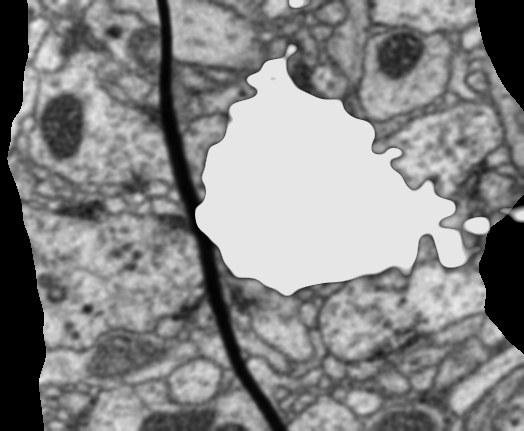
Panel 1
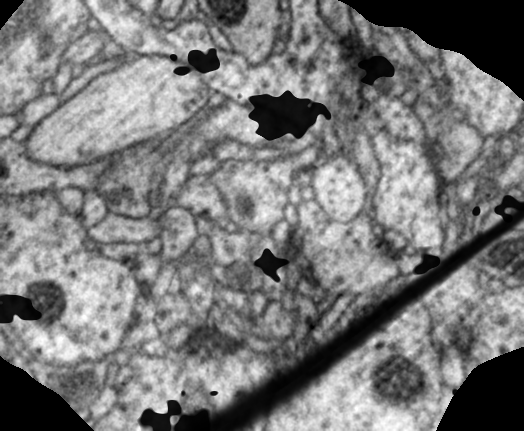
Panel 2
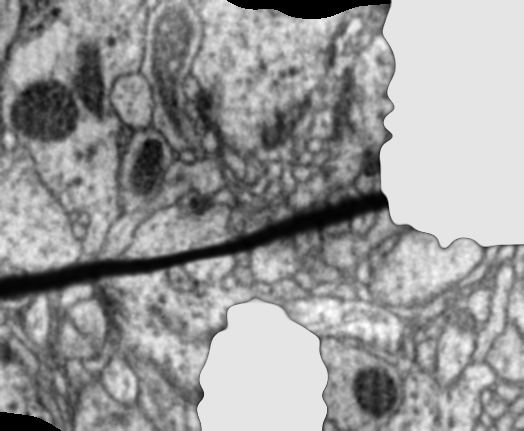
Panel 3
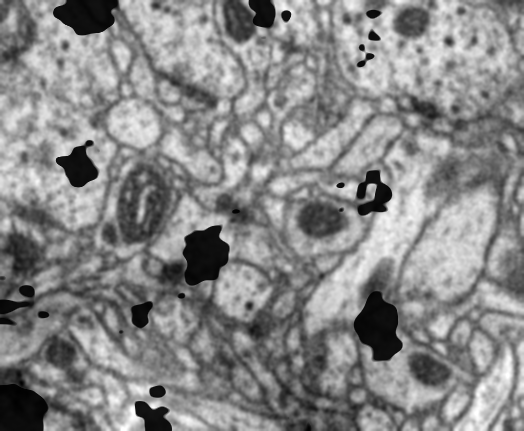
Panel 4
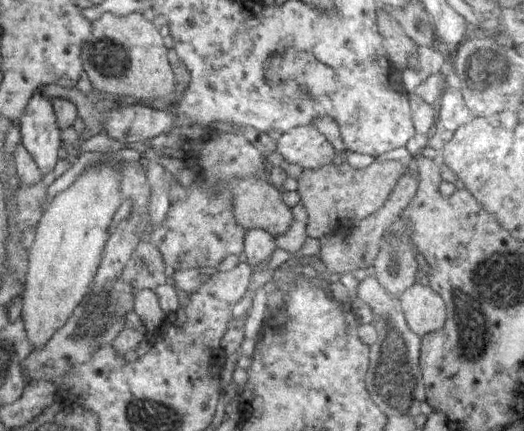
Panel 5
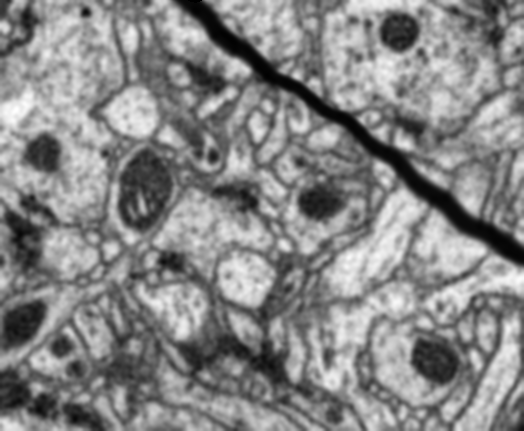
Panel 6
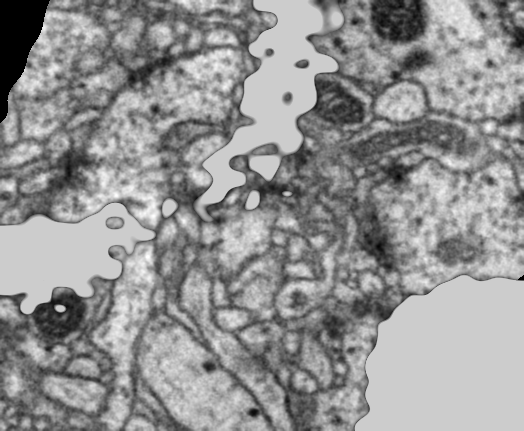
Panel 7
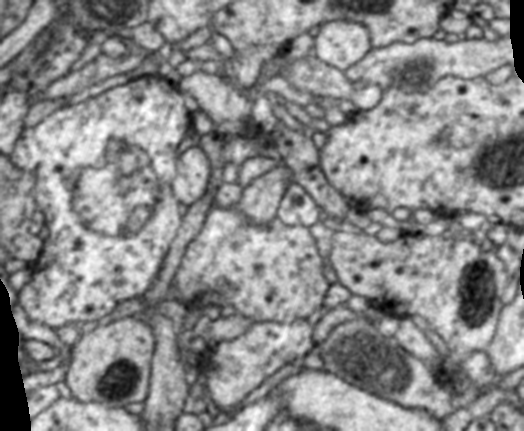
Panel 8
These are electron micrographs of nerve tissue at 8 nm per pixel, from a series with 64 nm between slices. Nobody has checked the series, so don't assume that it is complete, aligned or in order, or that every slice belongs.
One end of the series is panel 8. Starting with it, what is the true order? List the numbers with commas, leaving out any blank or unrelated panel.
8, 1, 5, 3, 7, 2, 6, 4

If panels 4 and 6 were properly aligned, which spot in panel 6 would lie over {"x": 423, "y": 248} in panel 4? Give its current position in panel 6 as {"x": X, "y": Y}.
{"x": 439, "y": 226}

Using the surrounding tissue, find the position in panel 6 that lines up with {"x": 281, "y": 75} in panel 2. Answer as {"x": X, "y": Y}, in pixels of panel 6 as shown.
{"x": 347, "y": 331}

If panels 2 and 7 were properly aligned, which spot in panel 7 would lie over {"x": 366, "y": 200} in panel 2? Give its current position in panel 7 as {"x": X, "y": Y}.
{"x": 206, "y": 134}

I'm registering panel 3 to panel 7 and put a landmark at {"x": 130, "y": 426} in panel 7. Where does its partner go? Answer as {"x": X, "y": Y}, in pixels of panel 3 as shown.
{"x": 483, "y": 312}

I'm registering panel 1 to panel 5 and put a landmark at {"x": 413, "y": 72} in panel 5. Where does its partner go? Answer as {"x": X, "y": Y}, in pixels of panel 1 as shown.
{"x": 407, "y": 358}

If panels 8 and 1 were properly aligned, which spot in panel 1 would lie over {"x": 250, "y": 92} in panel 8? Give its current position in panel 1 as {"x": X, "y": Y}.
{"x": 255, "y": 344}

